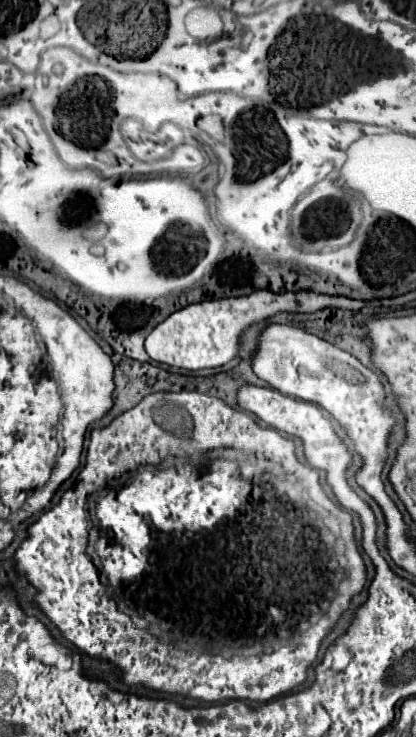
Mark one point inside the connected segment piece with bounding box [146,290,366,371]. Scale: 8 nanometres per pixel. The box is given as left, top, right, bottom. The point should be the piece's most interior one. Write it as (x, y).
(205, 335)

